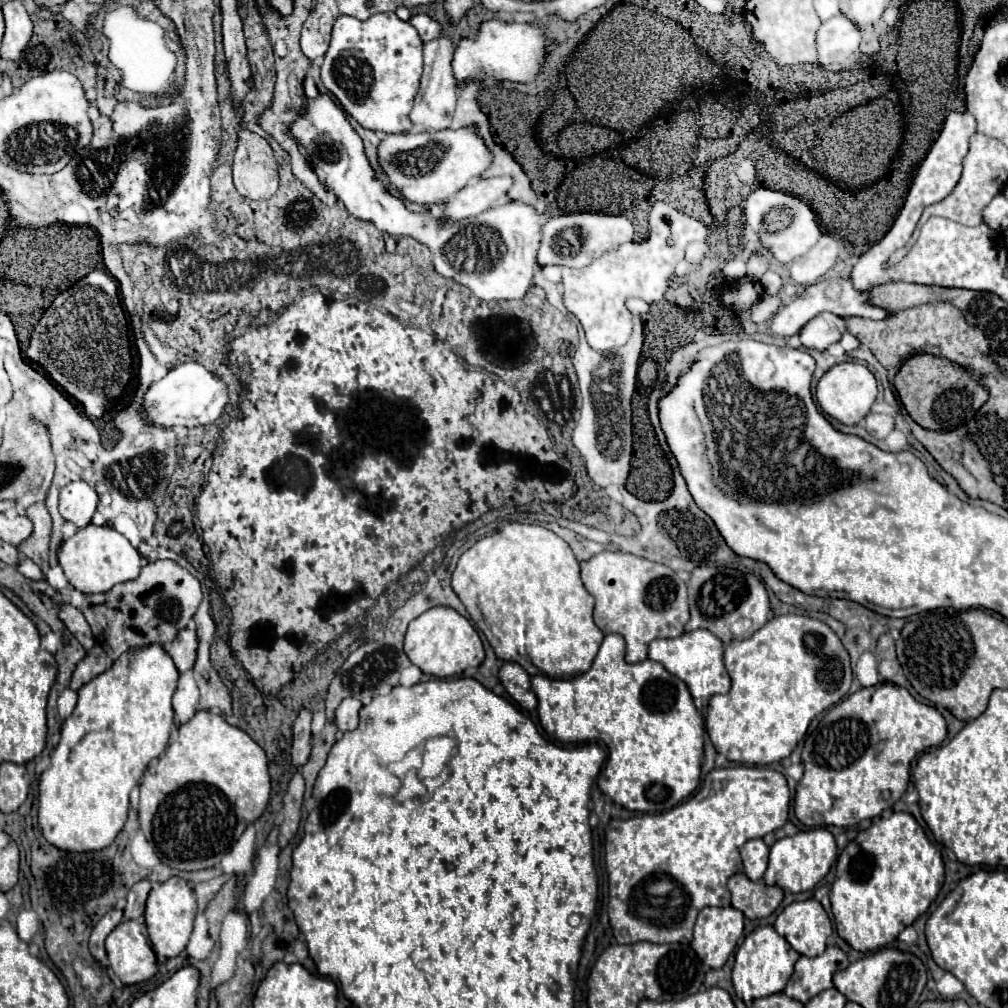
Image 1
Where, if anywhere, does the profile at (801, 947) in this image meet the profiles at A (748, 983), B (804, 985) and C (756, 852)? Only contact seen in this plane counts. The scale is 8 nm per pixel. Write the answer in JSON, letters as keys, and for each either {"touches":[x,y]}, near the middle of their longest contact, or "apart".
{"A":{"touches":[786,940]},"B":{"touches":[816,955]},"C":"apart"}

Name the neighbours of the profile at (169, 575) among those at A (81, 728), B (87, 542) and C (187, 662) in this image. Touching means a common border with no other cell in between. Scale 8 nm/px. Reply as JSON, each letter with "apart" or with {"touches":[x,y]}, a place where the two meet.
{"A":{"touches":[146,645]},"B":{"touches":[112,587]},"C":{"touches":[175,635]}}

